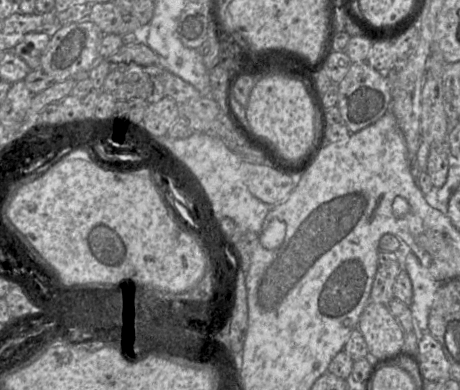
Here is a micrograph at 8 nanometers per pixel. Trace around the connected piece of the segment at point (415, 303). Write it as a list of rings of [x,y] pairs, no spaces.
[[[411,252],[405,256],[403,270],[412,284],[412,301],[409,305],[416,335],[428,333],[429,312],[441,282],[437,282]]]

